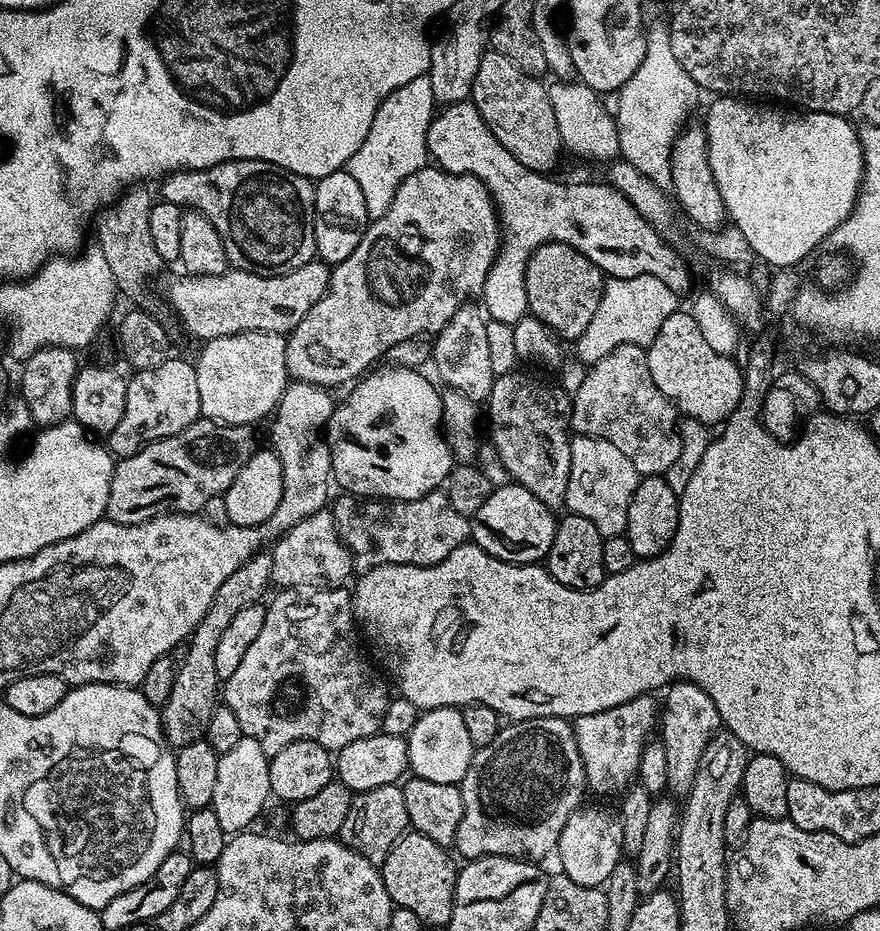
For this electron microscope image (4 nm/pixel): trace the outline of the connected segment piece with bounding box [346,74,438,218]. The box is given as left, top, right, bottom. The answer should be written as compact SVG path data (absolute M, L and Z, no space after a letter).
M426 74L406 82L406 86L391 92L378 106L378 114L374 114L374 122L370 122L366 142L354 150L346 165L348 173L354 176L362 190L369 217L386 214L386 210L390 210L390 202L394 202L398 186L429 163L428 128L437 111L434 86L430 86L430 78Z

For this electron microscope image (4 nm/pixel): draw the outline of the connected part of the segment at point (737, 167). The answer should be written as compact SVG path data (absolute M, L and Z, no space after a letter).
M717 95L713 100L716 101L709 106L702 127L708 143L710 170L714 170L714 182L718 182L727 219L758 259L773 264L776 270L791 269L796 266L792 264L806 259L823 240L825 243L831 237L860 197L864 151L857 125L852 125L848 116L789 110L739 96Z

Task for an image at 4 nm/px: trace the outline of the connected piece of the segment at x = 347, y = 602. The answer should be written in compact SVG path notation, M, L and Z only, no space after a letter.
M341 586L307 590L289 588L277 593L272 604L267 605L266 622L258 638L254 638L250 650L246 650L238 670L222 684L223 703L234 710L244 735L254 738L270 758L278 754L278 750L290 746L290 742L313 740L323 748L339 750L342 746L350 746L350 742L358 742L358 738L379 732L390 691L384 685L385 677L356 645L358 624L352 614L351 591Z

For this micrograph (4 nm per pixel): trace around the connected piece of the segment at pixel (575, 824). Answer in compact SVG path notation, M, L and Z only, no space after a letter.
M581 806L566 818L562 834L556 843L555 855L560 856L559 871L570 877L578 886L599 888L607 884L610 870L622 863L622 826L615 811L607 812L604 808Z

